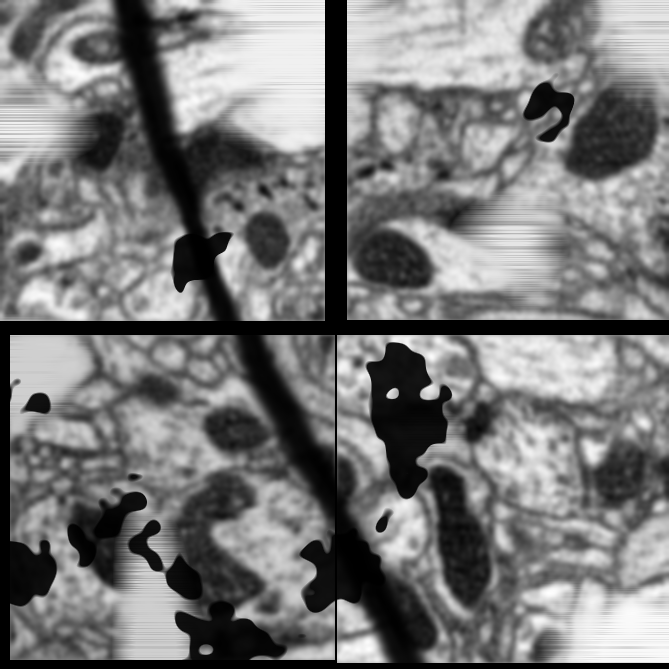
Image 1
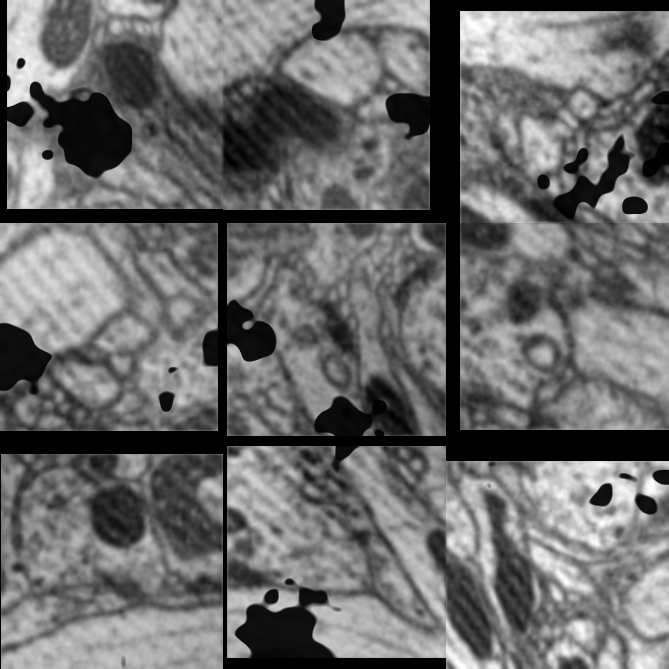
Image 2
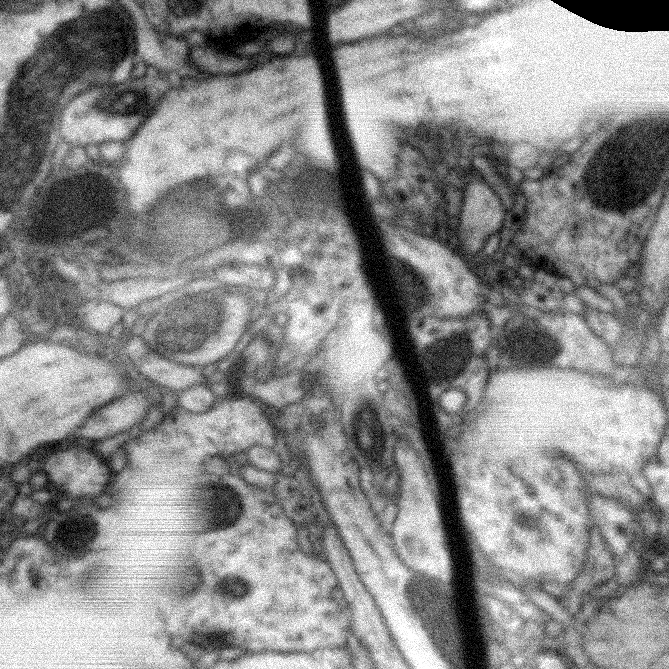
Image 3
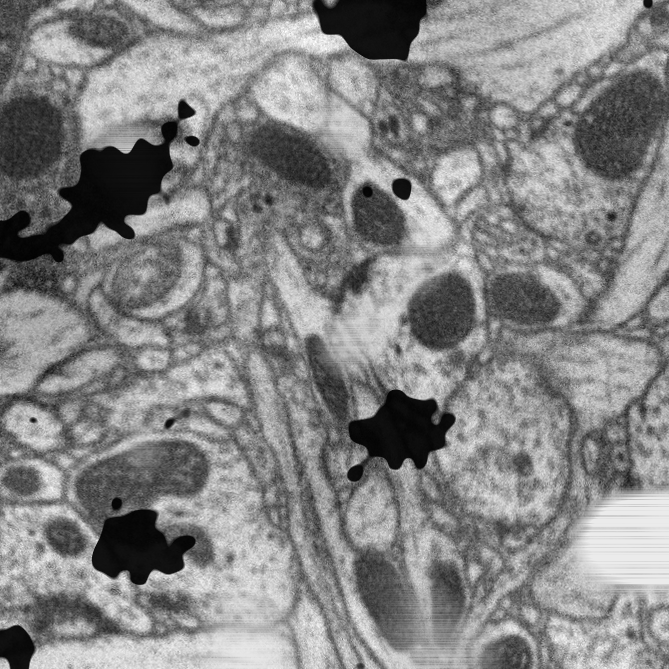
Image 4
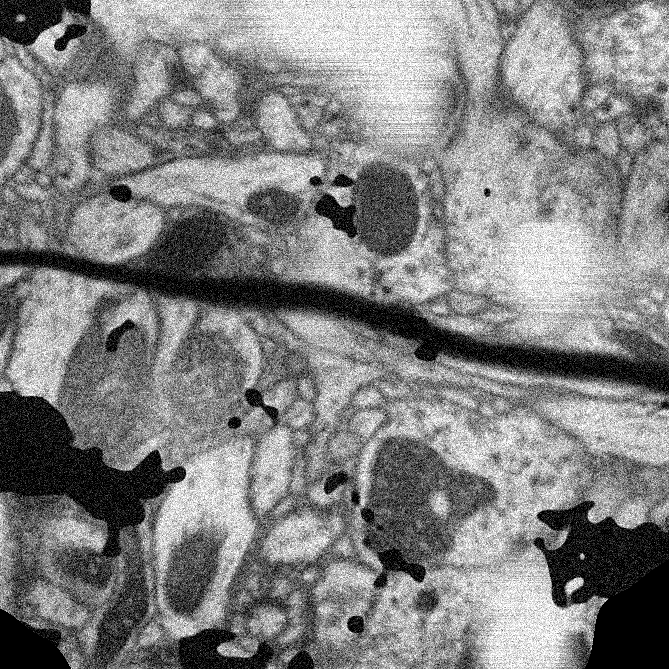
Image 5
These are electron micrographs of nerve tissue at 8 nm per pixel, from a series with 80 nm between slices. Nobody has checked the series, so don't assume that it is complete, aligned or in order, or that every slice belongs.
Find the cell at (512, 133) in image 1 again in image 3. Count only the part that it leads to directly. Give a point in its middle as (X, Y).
(481, 215)

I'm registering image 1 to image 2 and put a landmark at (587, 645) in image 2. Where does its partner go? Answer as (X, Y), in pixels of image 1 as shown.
(561, 609)

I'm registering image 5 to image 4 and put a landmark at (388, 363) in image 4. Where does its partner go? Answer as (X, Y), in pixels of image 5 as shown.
(391, 293)

